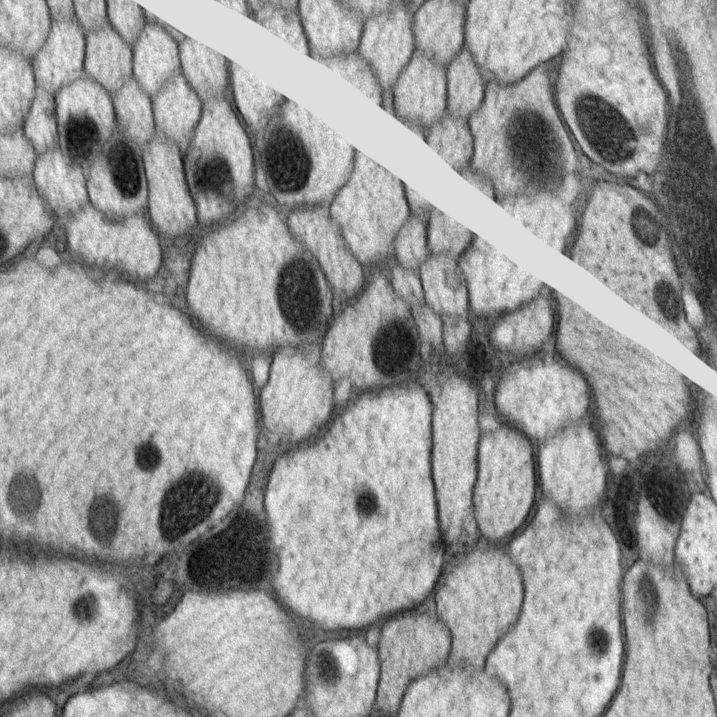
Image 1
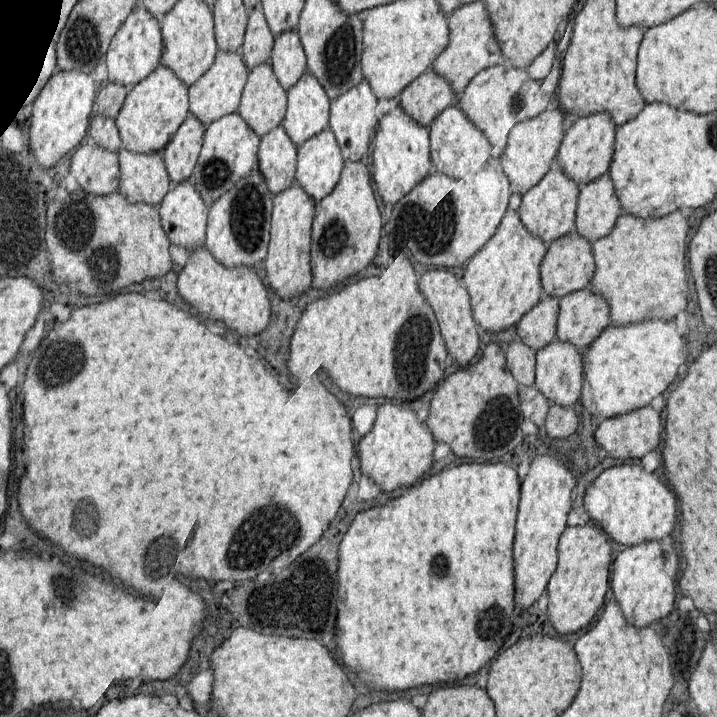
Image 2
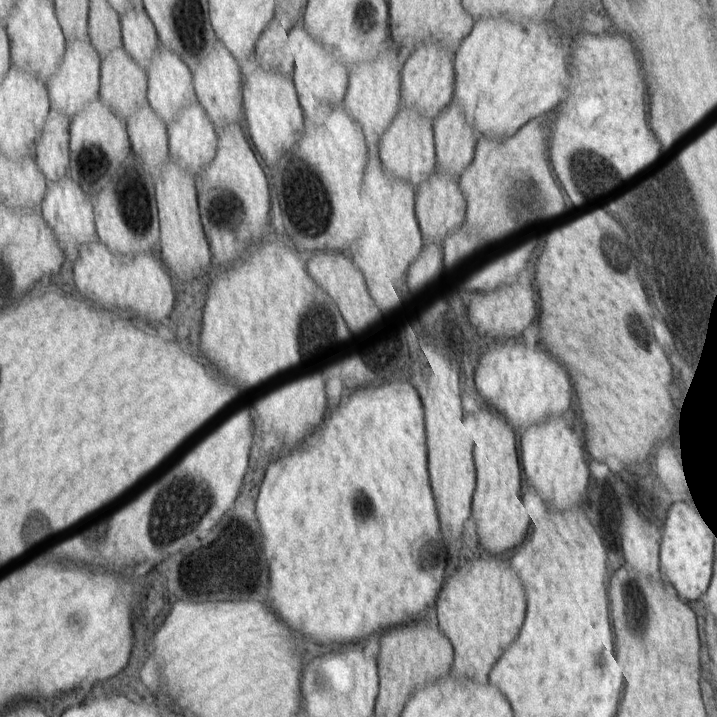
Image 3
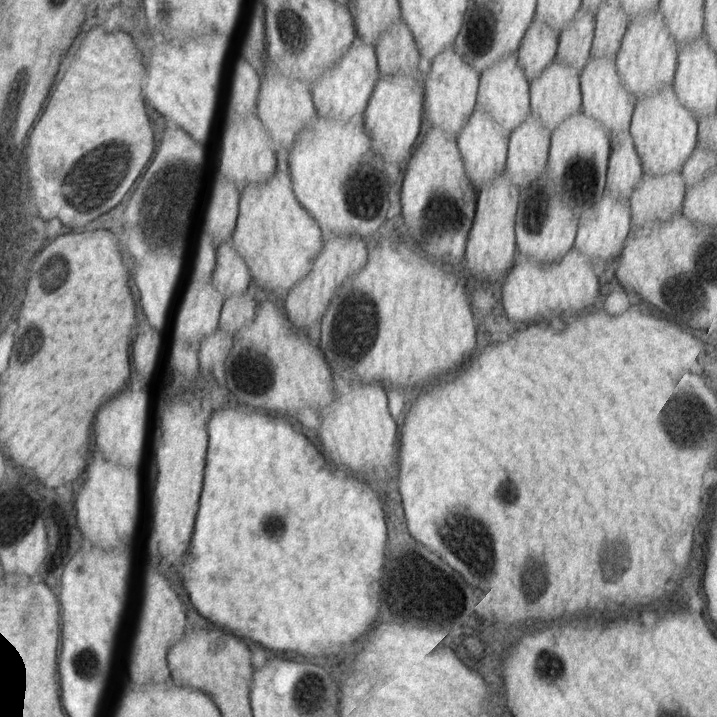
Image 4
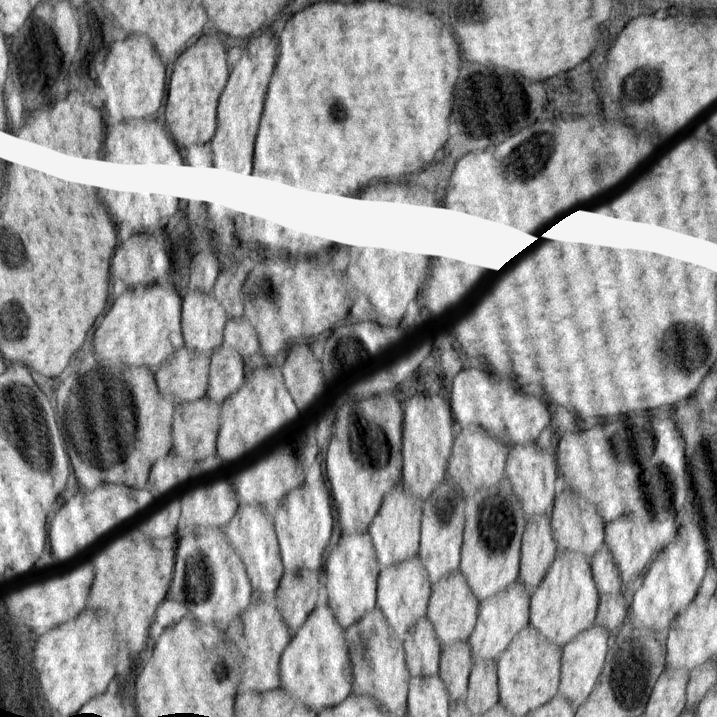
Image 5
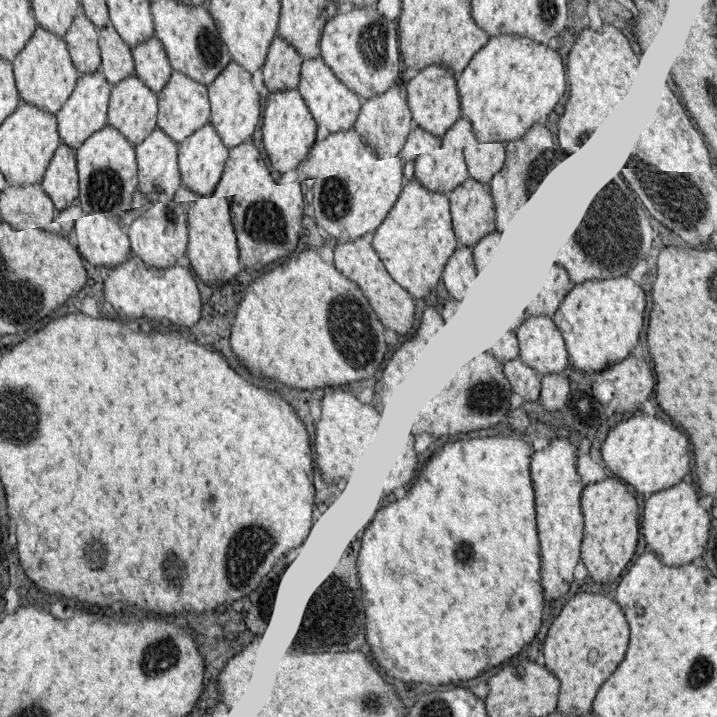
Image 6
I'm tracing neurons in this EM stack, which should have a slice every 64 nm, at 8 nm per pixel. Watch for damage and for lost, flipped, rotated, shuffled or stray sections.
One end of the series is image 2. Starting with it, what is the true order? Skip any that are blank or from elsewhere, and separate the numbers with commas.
2, 3, 1, 4, 6, 5

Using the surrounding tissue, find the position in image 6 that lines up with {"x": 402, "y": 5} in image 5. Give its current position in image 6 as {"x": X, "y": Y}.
{"x": 440, "y": 687}

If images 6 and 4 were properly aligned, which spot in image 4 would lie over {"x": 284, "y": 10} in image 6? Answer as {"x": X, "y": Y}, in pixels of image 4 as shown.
{"x": 392, "y": 0}

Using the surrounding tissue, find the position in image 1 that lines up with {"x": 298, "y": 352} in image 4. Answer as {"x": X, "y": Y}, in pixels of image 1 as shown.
{"x": 352, "y": 329}

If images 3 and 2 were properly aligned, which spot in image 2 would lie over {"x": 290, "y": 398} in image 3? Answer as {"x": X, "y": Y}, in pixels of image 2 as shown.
{"x": 394, "y": 458}

